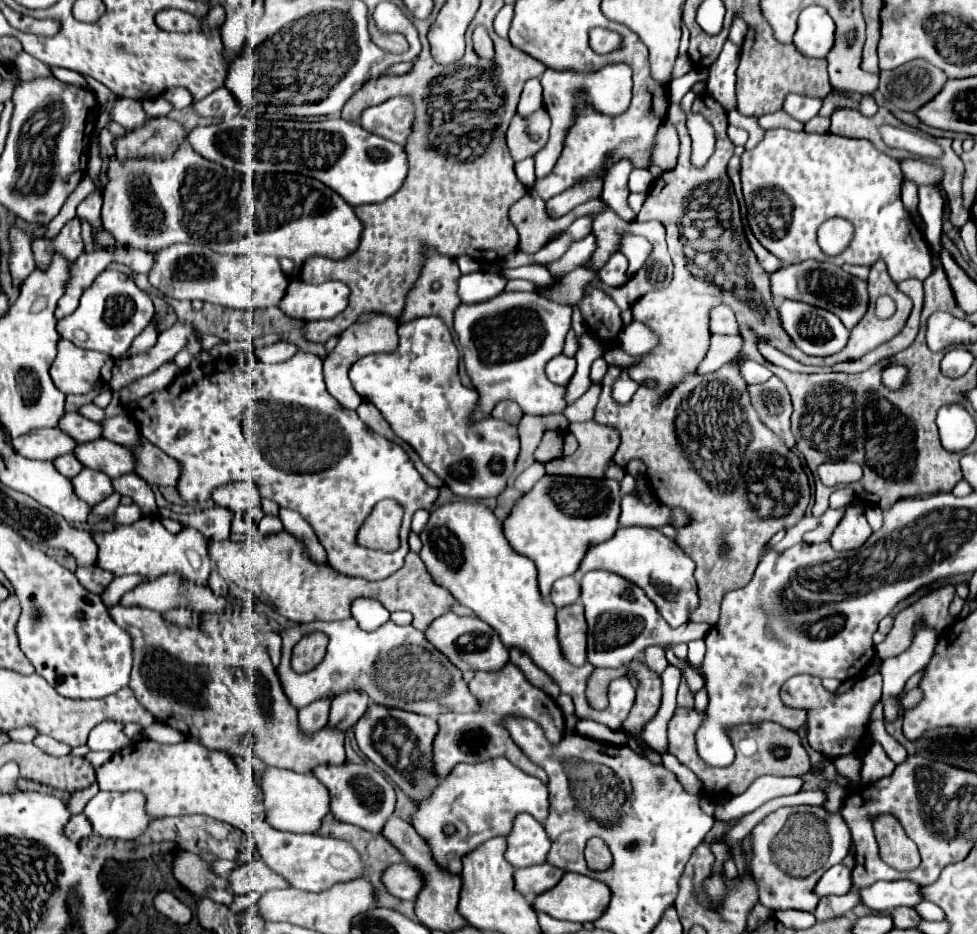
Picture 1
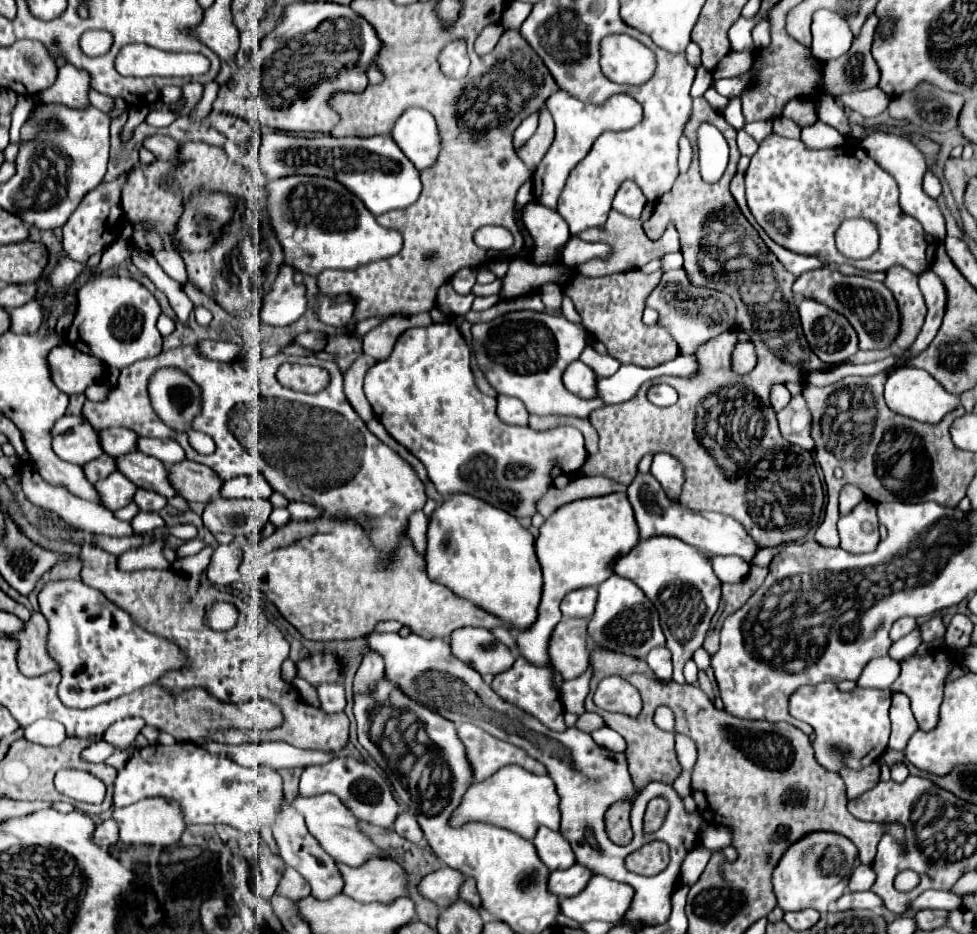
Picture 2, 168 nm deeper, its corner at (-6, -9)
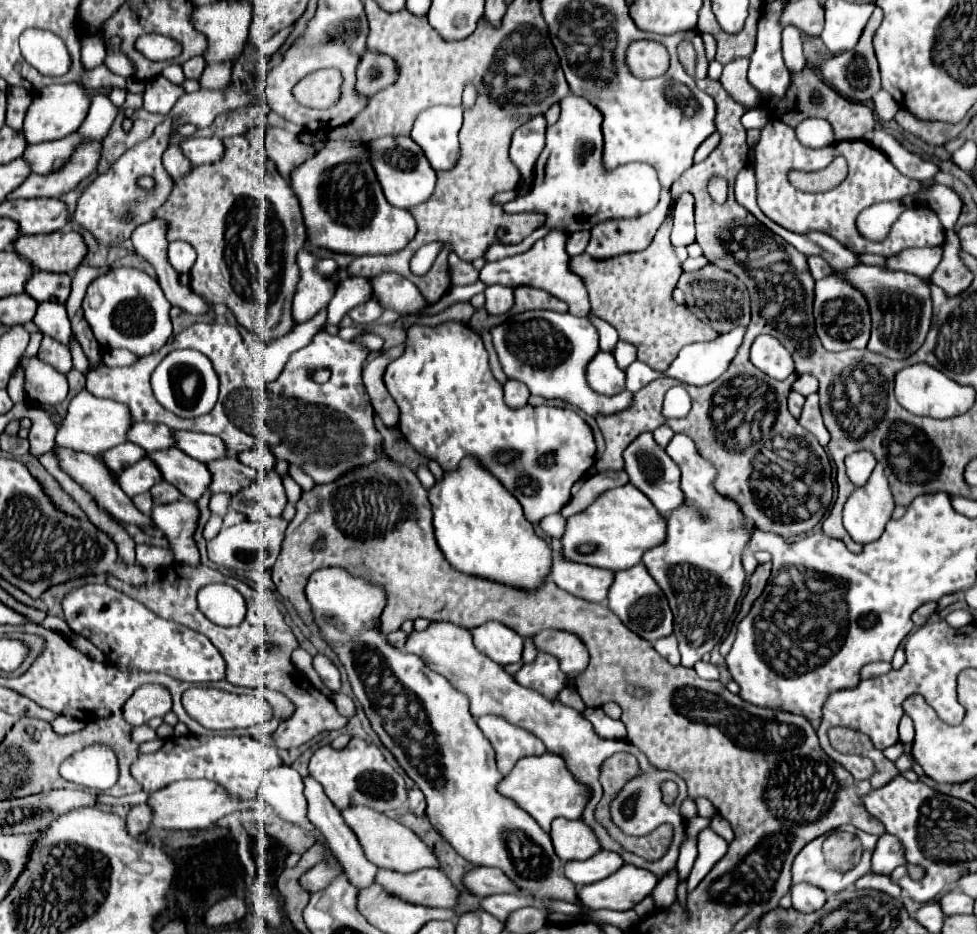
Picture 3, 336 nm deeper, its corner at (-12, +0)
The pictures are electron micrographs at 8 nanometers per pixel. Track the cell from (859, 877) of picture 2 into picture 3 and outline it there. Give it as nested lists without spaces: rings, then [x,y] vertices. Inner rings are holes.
[[[889,833],[881,835],[871,863],[873,863],[873,867],[871,867],[873,873],[891,875],[891,871],[895,867],[905,865],[905,847],[903,847],[903,843],[895,835],[889,835]]]

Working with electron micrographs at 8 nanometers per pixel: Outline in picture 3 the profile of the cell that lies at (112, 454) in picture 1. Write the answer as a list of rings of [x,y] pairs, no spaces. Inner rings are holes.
[[[173,447],[165,451],[155,451],[149,457],[157,463],[159,471],[163,473],[163,479],[173,483],[183,493],[183,497],[197,501],[209,491],[211,471],[205,463],[195,461],[181,449]]]

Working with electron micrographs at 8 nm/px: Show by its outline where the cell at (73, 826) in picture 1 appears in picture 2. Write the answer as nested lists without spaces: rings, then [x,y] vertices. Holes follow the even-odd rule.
[[[105,820],[103,824],[99,824],[97,828],[95,828],[95,834],[93,834],[93,842],[97,844],[97,846],[105,846],[107,844],[107,848],[111,846],[111,844],[115,844],[117,842],[117,826],[113,824],[115,820]]]

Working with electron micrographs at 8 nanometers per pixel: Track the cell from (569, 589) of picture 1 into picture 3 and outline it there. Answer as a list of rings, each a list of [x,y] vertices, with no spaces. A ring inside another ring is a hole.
[[[555,539],[551,579],[561,589],[565,589],[575,597],[581,597],[593,603],[603,603],[607,599],[615,573],[599,567],[587,567],[585,563],[571,563],[569,559],[563,559],[561,553],[563,551],[559,551],[559,541]]]

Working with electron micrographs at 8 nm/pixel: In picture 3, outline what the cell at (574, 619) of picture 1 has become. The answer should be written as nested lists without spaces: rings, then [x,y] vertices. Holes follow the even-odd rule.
[[[541,631],[537,633],[533,639],[533,645],[537,651],[549,653],[555,659],[559,659],[561,671],[567,675],[577,675],[579,671],[583,671],[583,667],[587,667],[589,663],[589,653],[585,649],[585,645],[579,641],[579,637],[567,633],[567,631]]]

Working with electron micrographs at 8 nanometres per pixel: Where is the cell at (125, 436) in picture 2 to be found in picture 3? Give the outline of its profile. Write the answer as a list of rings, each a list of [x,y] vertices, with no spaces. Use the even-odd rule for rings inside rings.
[[[133,423],[127,437],[129,441],[139,443],[139,447],[143,447],[147,453],[175,447],[173,429],[159,423]]]

